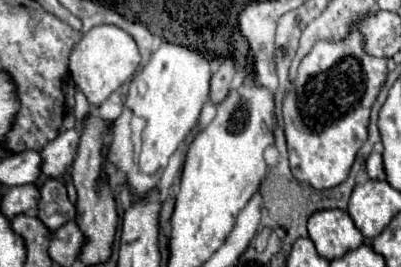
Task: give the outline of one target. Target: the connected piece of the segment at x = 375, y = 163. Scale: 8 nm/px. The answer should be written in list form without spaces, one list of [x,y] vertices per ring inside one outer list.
[[[373,151],[373,153],[369,155],[369,159],[367,159],[367,175],[369,175],[369,179],[373,179],[373,181],[383,181],[383,179],[385,179],[381,155],[375,153],[375,151]]]

